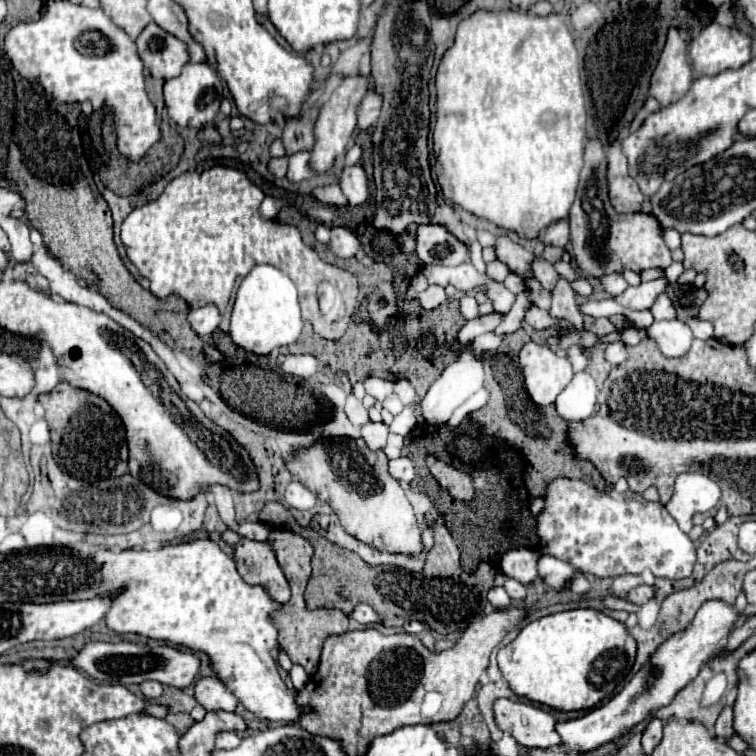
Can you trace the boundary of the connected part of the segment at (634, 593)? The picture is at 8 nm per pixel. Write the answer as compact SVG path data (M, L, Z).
M639 585L639 587L631 589L629 595L627 595L627 599L637 603L637 605L643 605L643 603L647 603L653 597L655 597L655 589L651 585Z

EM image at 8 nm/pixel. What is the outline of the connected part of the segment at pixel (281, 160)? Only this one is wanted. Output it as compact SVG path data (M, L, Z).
M275 157L269 161L269 171L275 177L285 177L287 175L287 157Z

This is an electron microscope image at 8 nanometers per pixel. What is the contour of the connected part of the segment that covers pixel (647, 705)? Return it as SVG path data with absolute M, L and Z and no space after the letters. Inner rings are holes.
M705 601L701 609L697 611L691 625L675 635L671 635L661 647L651 655L649 663L641 667L641 671L605 705L591 709L583 717L569 719L557 725L557 733L561 735L563 743L567 747L579 745L581 751L593 751L605 743L609 743L619 731L629 731L633 725L641 723L651 715L651 711L669 705L679 689L683 689L697 673L699 669L717 655L721 649L725 637L733 631L735 623L743 615L737 611L735 605L729 605L725 601ZM651 671L657 675L653 677Z

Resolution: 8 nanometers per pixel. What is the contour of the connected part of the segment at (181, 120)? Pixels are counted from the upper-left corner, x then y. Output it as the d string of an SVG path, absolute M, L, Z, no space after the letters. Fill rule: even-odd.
M203 61L203 63L187 63L181 69L179 77L167 79L163 85L163 95L165 95L165 107L169 117L181 125L181 127L203 127L215 119L219 113L219 105L223 99L223 81L217 73L217 69Z

